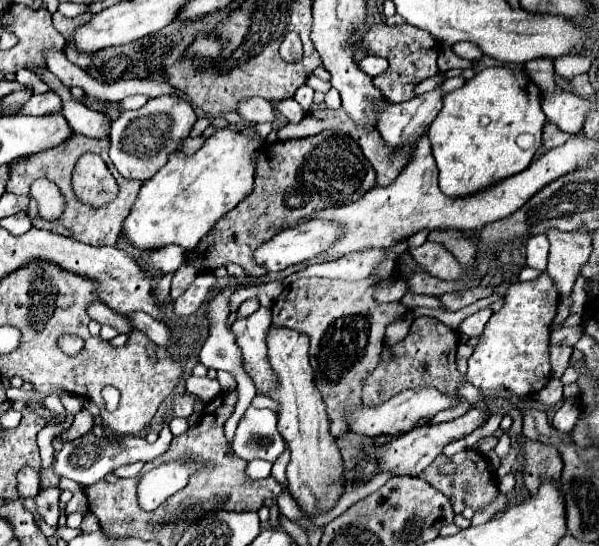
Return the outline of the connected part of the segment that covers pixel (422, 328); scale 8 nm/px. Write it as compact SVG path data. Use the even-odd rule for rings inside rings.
M416 318L408 336L402 342L388 346L392 360L386 362L380 358L376 370L368 374L368 378L364 380L362 402L366 406L378 406L410 386L434 386L442 394L450 398L458 398L458 386L466 382L466 376L462 374L458 376L456 362L454 362L456 348L458 348L458 338L454 330L450 330L448 326L444 326L434 318Z

